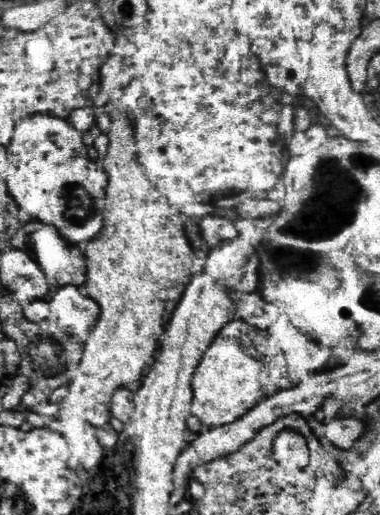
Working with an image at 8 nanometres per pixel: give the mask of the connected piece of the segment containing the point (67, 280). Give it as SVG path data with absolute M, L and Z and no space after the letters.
M32 222L28 228L36 252L56 268L56 284L82 284L86 274L82 252L76 248L74 256L68 242L48 224Z

